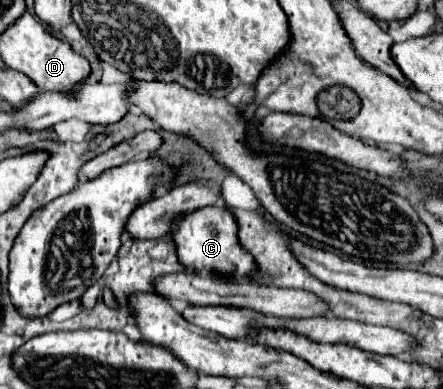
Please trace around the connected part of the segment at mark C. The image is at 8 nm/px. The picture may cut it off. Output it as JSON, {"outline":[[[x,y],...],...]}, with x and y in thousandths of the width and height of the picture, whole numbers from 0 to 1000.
{"outline":[[[460,532],[424,548],[415,563],[402,563],[397,589],[388,594],[402,661],[420,686],[433,686],[442,702],[479,697],[497,707],[524,707],[533,717],[573,702],[578,681],[533,620],[533,568],[510,532]]]}

